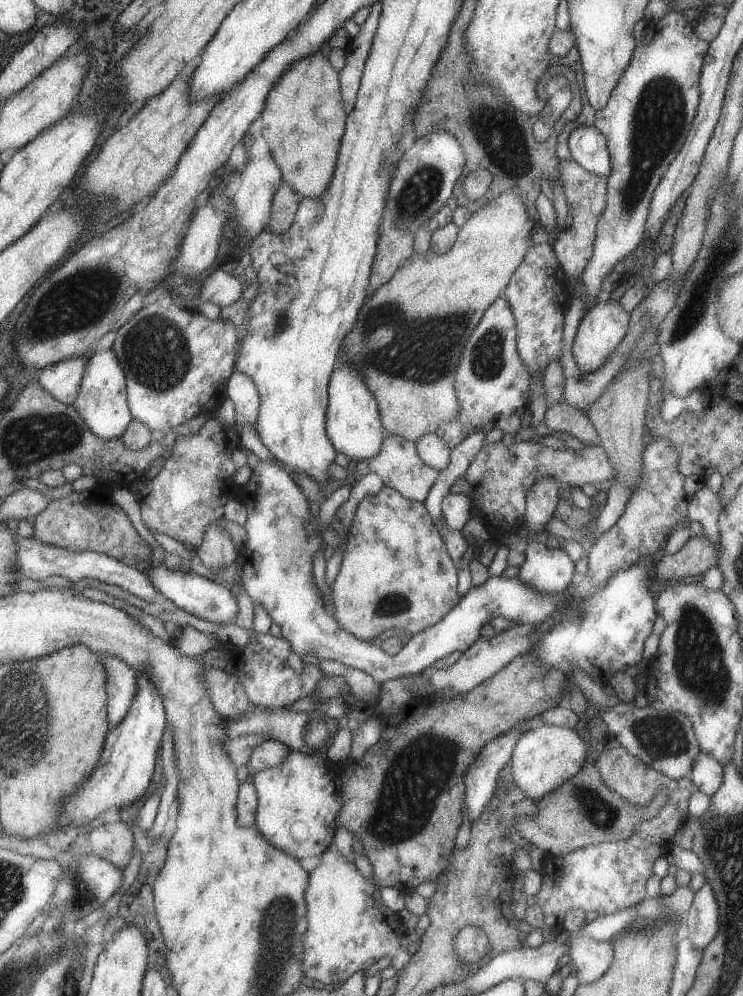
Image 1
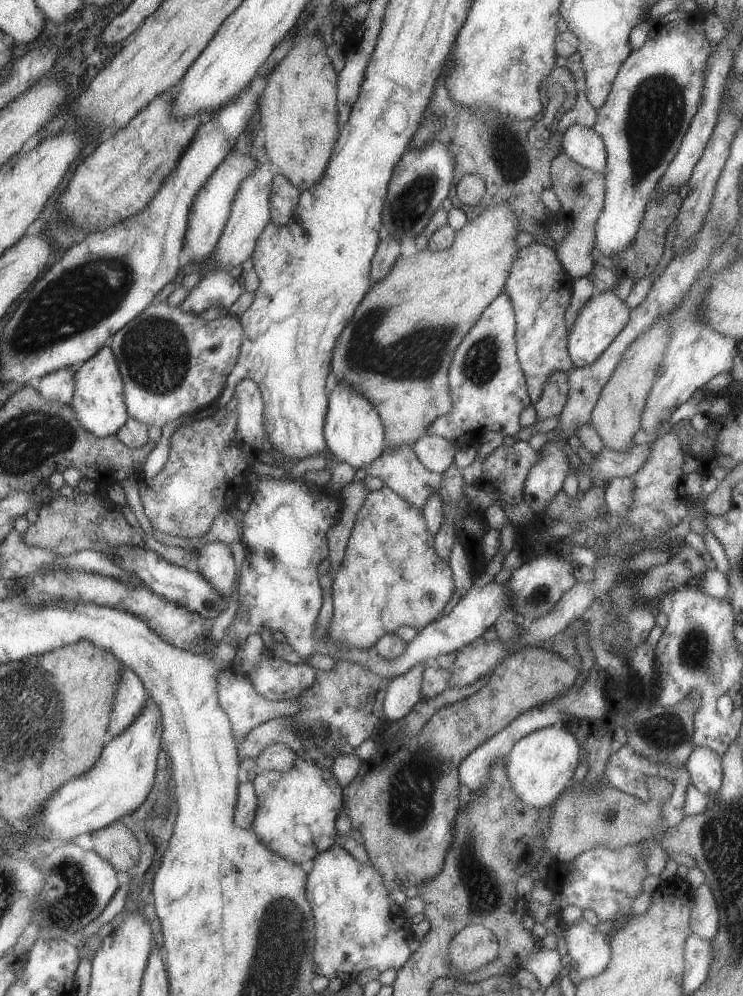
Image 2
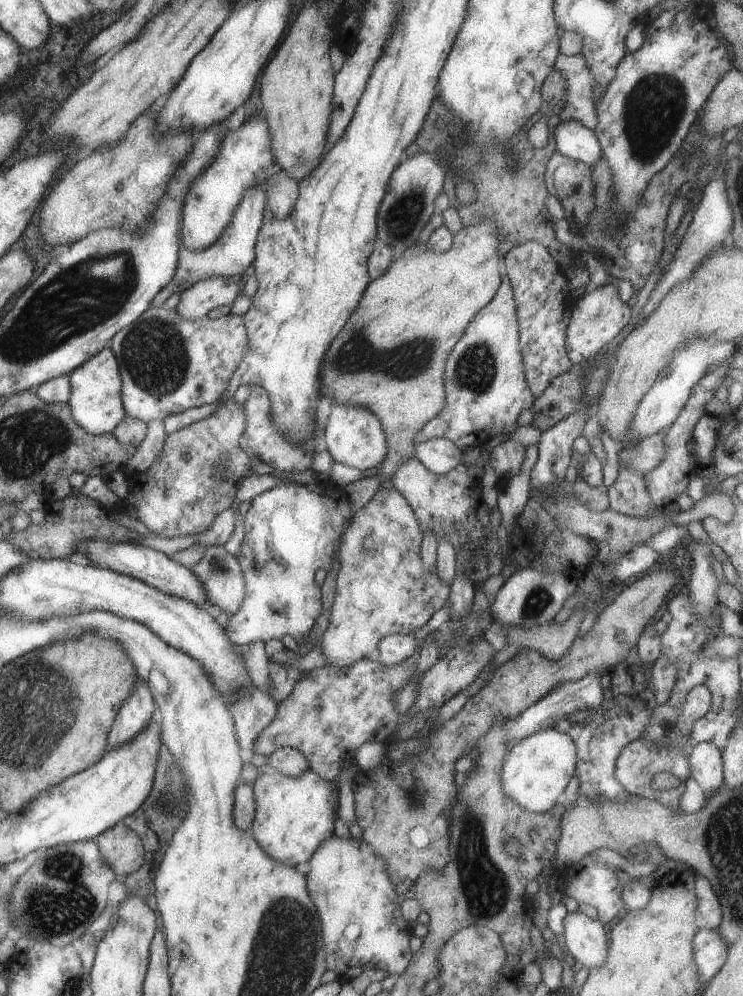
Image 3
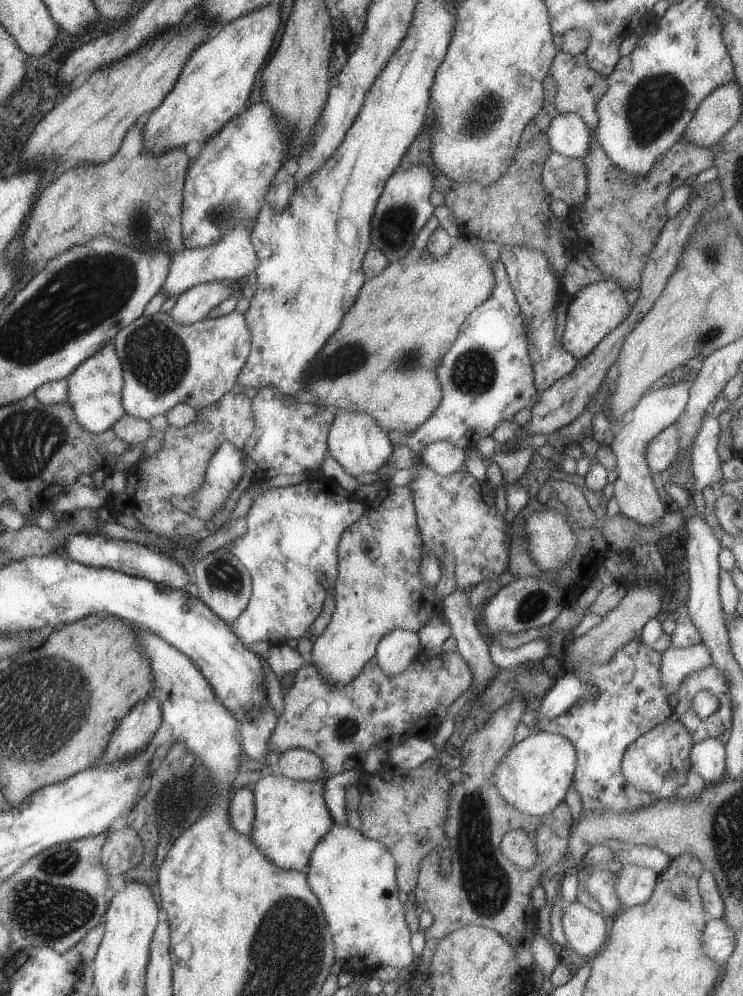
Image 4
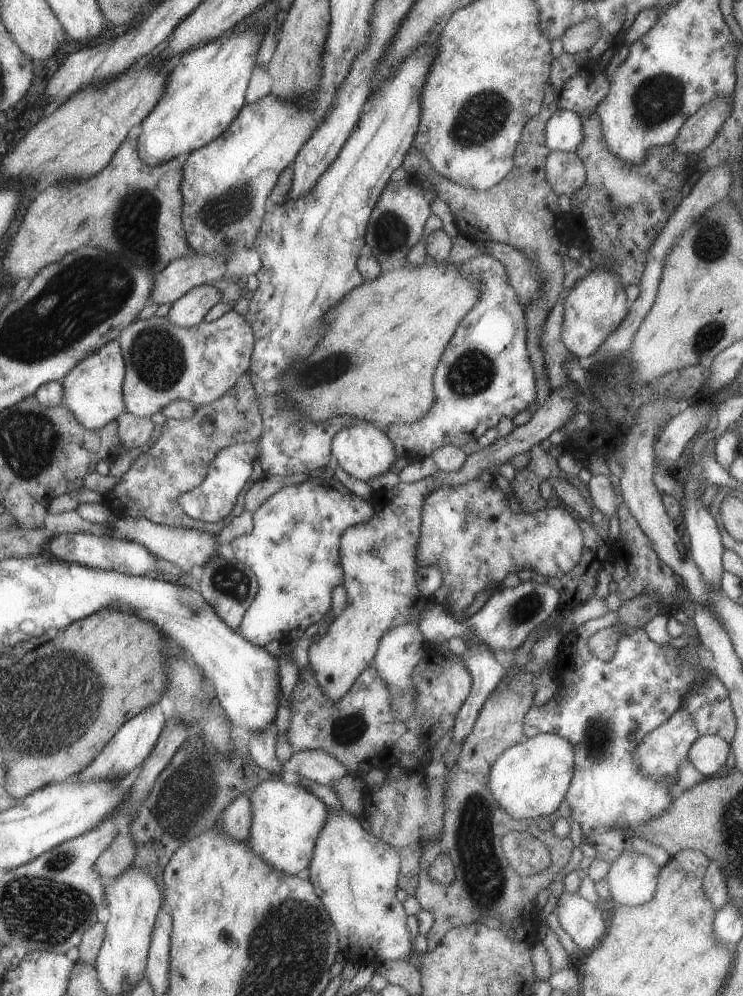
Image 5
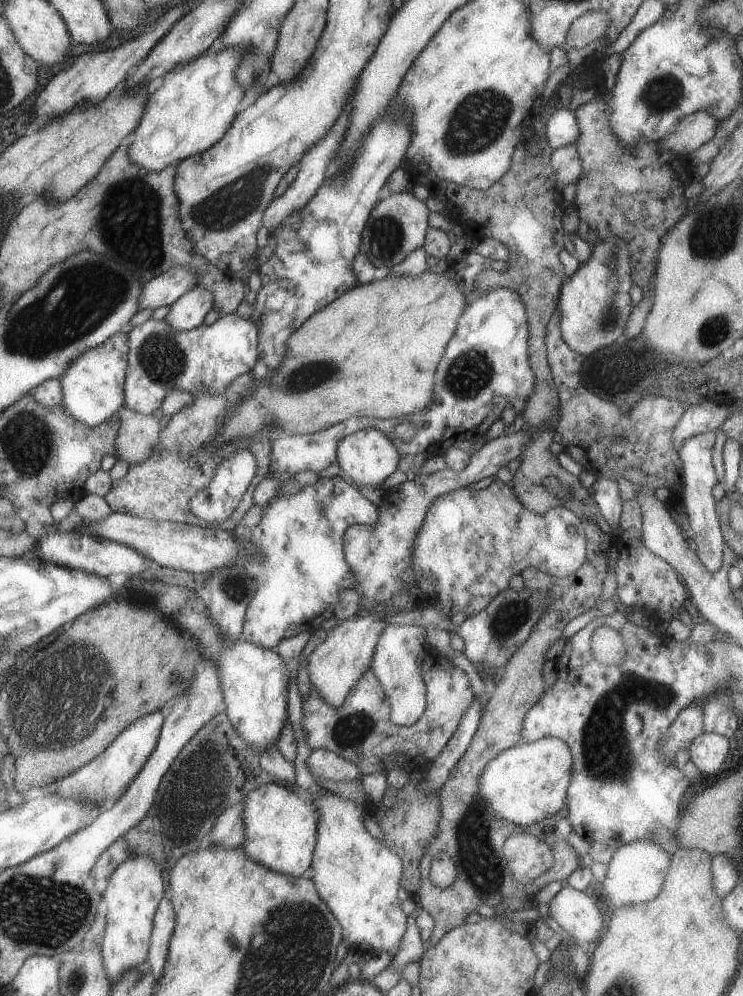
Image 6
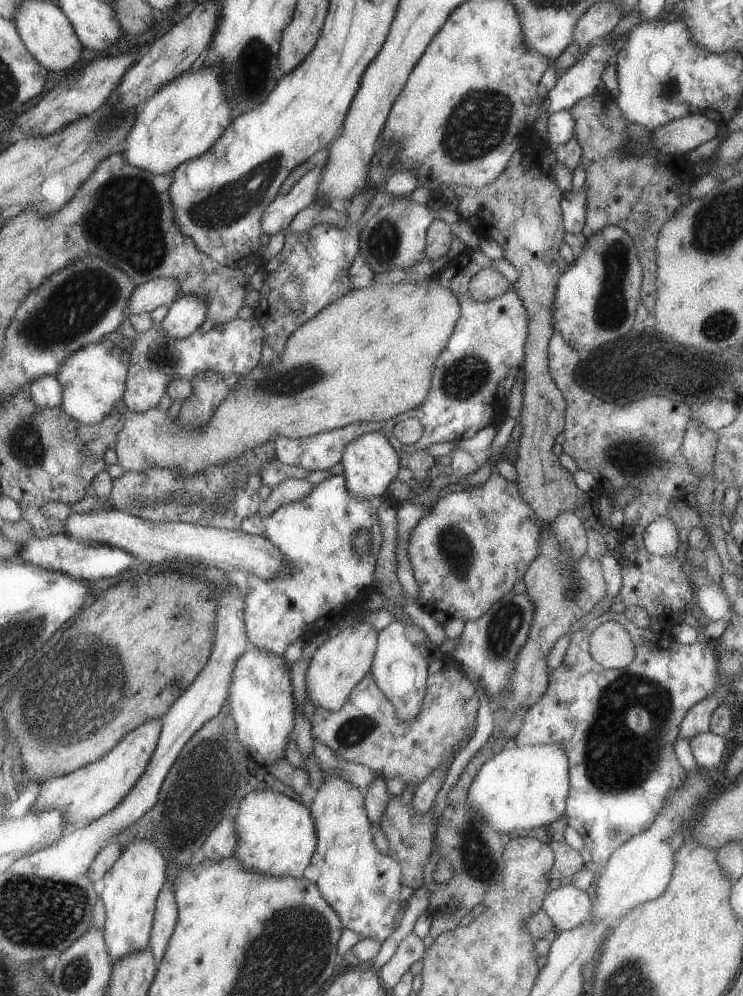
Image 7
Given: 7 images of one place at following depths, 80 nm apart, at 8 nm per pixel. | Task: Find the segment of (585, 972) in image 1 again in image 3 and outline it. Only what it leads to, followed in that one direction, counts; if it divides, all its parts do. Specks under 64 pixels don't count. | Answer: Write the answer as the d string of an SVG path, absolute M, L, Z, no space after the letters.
M577 910L562 921L564 943L570 956L588 969L603 964L607 956L607 936L602 922Z

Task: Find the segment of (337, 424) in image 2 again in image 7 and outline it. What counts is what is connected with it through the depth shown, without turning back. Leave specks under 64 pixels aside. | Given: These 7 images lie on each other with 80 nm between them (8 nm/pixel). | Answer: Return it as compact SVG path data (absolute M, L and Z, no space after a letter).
M369 433L354 438L344 446L340 462L346 480L347 490L359 501L375 501L385 496L389 483L396 478L400 467L398 452L389 444L389 441L379 433Z

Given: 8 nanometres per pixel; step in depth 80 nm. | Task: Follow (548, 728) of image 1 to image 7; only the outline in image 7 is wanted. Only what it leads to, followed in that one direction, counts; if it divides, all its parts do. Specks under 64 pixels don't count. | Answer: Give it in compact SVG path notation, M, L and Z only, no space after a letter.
M554 744L503 747L476 770L466 794L466 807L480 815L487 826L500 833L519 834L555 822L564 814L569 790L568 760Z

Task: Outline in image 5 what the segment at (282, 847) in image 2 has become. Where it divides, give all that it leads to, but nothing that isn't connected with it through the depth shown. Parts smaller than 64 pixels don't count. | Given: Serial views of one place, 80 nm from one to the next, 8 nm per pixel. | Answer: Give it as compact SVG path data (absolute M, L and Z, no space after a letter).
M277 776L260 782L248 793L251 828L246 844L269 866L287 875L308 868L317 836L327 820L327 808L301 784L285 784Z

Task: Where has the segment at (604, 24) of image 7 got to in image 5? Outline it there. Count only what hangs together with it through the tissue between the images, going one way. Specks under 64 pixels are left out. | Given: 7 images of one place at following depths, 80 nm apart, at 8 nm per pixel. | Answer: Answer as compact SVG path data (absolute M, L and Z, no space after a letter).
M594 18L579 22L558 35L563 51L571 55L577 55L579 52L587 53L597 41L597 36L599 36L599 24Z

